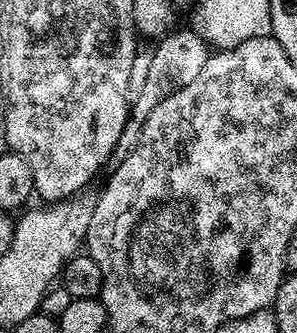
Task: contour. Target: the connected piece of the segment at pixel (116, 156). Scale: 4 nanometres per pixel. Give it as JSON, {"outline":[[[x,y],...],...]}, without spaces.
{"outline":[[[183,27],[183,30],[178,29],[168,32],[165,36],[158,40],[158,45],[149,61],[145,79],[139,89],[136,90],[132,101],[128,108],[128,115],[125,123],[125,128],[117,141],[117,146],[110,153],[110,157],[106,163],[106,170],[111,172],[121,167],[121,164],[129,157],[130,152],[137,147],[137,142],[141,135],[141,129],[145,125],[146,119],[153,113],[153,108],[158,105],[164,97],[170,93],[172,89],[188,85],[197,79],[201,70],[205,67],[211,51],[206,41],[203,41],[200,36],[190,28]]]}

